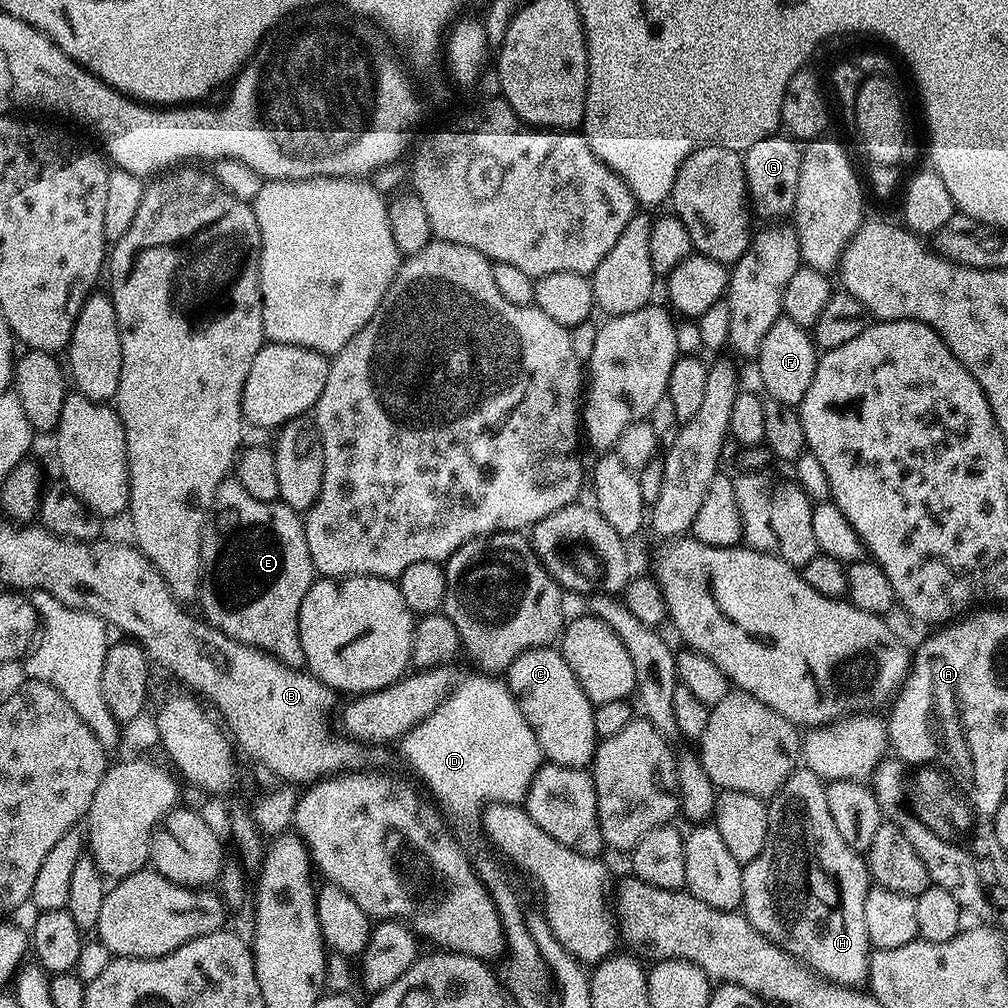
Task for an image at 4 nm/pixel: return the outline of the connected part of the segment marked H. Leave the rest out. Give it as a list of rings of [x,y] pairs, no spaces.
[[[803,766],[786,778],[786,782],[767,801],[768,840],[764,852],[752,863],[743,865],[742,890],[744,917],[767,940],[772,940],[795,960],[834,984],[860,986],[868,978],[870,945],[866,934],[866,894],[870,877],[865,857],[850,850],[830,818],[824,784],[820,777]]]

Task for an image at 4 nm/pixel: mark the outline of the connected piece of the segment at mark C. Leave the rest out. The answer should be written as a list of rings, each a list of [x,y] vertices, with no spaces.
[[[552,646],[526,650],[509,666],[506,683],[512,692],[512,697],[518,702],[530,730],[534,730],[534,738],[538,738],[541,757],[550,764],[587,769],[594,758],[598,743],[594,730],[596,709],[586,690],[582,690],[578,678],[574,678],[574,670],[570,670],[562,653]]]

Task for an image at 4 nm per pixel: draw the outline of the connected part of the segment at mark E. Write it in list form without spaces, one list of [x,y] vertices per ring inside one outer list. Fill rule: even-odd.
[[[234,478],[223,480],[216,491],[200,543],[198,605],[203,619],[231,640],[262,650],[291,668],[303,669],[305,663],[298,634],[298,610],[302,610],[302,598],[306,598],[306,590],[310,590],[313,579],[310,546],[306,546],[306,530],[301,513],[280,500],[262,502],[246,494],[246,490],[242,490]]]

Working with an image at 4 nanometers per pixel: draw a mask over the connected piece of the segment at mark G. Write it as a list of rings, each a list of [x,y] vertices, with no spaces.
[[[773,134],[754,142],[743,152],[745,184],[753,213],[764,222],[776,222],[779,216],[792,216],[792,207],[798,194],[798,172],[800,170],[801,145],[787,134]]]

